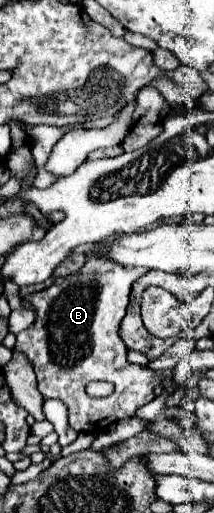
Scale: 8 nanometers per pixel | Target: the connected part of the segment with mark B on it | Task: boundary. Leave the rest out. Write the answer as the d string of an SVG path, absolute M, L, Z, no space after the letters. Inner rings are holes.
M86 260L84 268L82 268L78 274L72 274L72 276L66 276L66 278L58 278L52 286L40 290L40 292L34 292L34 294L24 296L24 300L34 308L34 312L36 312L36 320L34 320L34 324L32 324L30 328L18 332L18 336L16 336L16 350L24 352L24 354L28 356L28 360L30 360L34 372L36 372L38 392L42 394L42 398L44 398L44 400L58 398L58 400L62 400L62 402L68 406L68 424L70 424L70 428L74 428L76 432L96 432L96 430L104 430L108 424L114 424L114 422L118 422L118 420L122 420L122 418L130 418L130 416L134 416L136 408L140 408L140 406L148 404L150 400L154 400L154 388L162 386L162 382L164 382L166 378L172 378L172 370L152 370L152 368L146 368L146 366L130 364L130 362L126 360L126 344L122 344L122 338L120 338L120 334L118 334L118 330L120 330L120 322L122 322L124 312L126 312L126 306L128 306L130 286L132 286L134 280L136 280L138 276L142 276L144 272L148 272L148 270L144 270L144 268L122 268L122 266L118 266L118 264L110 264L110 260ZM92 380L112 382L112 384L116 386L114 394L108 396L108 398L100 398L100 400L90 398L90 396L84 392L84 386L86 386L88 382L92 382Z

